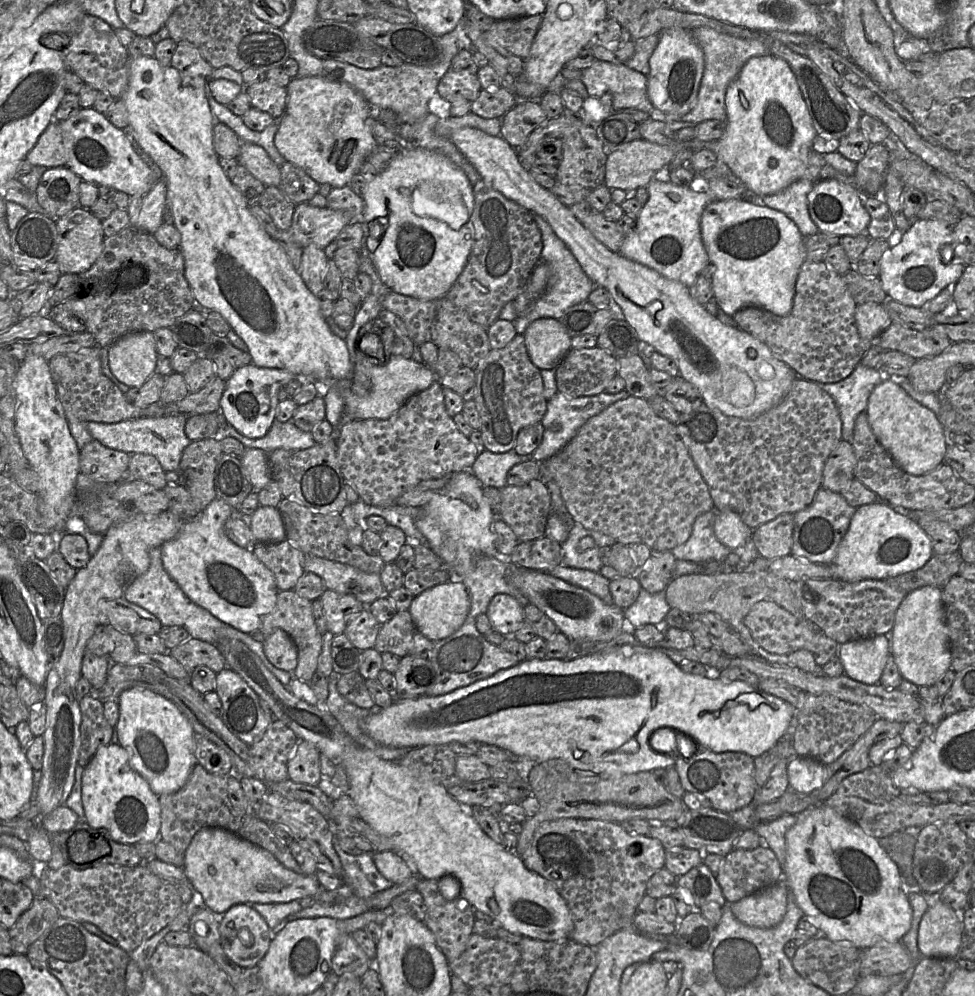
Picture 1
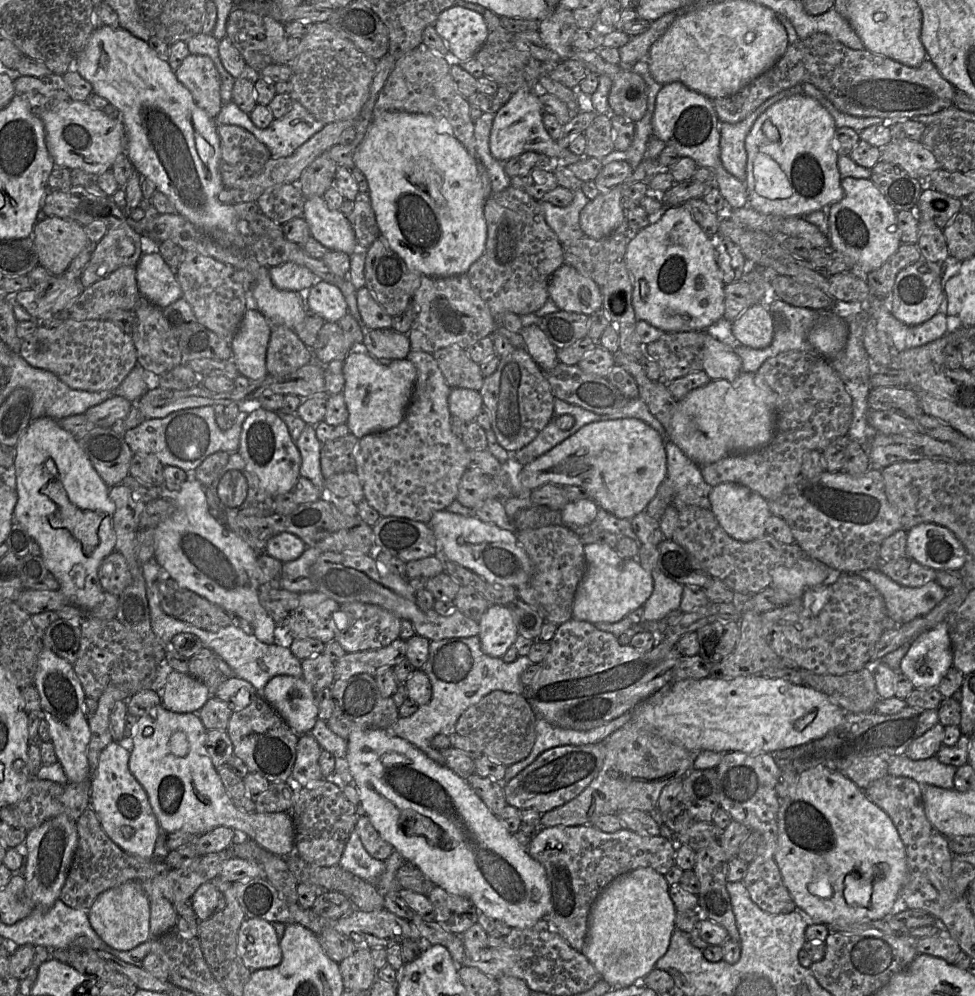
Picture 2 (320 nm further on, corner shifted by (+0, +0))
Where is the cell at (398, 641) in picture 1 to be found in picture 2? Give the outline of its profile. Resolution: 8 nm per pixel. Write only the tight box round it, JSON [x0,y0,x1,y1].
[334,638,406,680]

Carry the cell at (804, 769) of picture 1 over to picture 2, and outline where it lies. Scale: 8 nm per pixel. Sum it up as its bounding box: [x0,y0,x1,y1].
[775,766,907,924]

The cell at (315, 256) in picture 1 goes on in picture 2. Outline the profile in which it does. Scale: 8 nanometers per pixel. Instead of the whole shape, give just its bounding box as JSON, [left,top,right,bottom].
[308,280,348,322]

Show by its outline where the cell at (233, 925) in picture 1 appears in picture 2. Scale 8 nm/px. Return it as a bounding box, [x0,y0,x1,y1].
[237,918,282,971]

